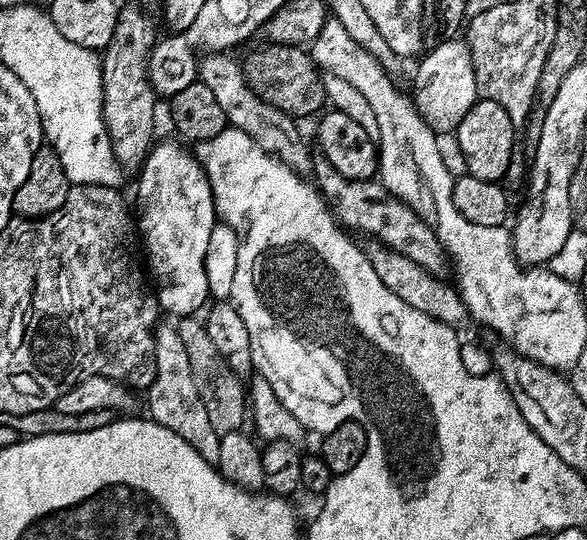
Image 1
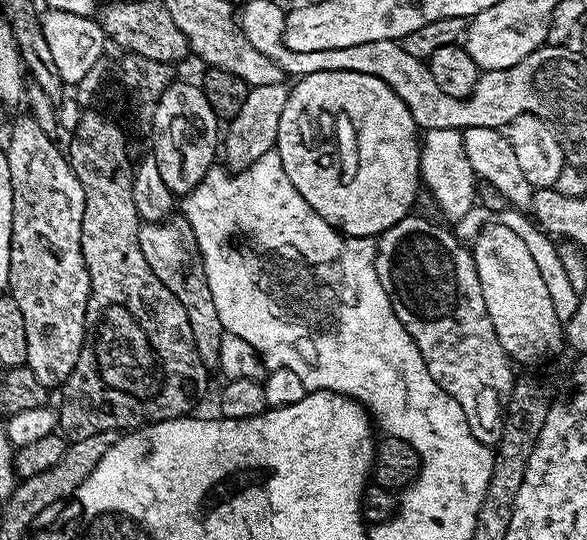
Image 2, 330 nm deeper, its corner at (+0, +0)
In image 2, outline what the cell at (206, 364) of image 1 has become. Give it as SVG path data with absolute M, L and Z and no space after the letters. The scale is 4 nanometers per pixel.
M169 218L163 222L141 223L140 249L154 278L162 282L164 292L171 299L182 302L182 310L186 310L186 318L190 318L190 334L194 334L198 358L202 358L209 370L215 369L218 365L218 346L225 330L222 318L218 318L218 306L214 306L214 294L210 294L204 260L200 257L200 247L190 222L183 218Z

